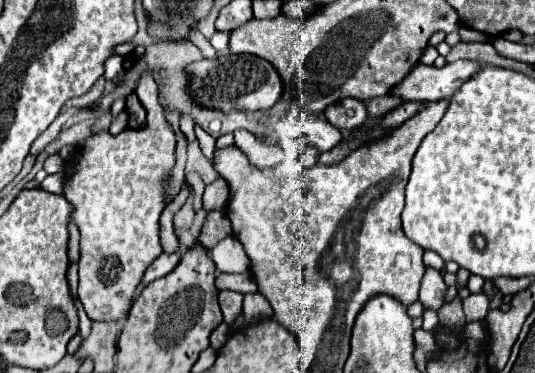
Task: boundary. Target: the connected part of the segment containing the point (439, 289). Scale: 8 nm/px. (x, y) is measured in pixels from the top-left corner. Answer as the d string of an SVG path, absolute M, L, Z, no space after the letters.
M426 268L426 274L420 284L420 298L418 298L420 304L428 310L438 310L444 304L446 290L448 286L444 284L442 274L434 268Z

